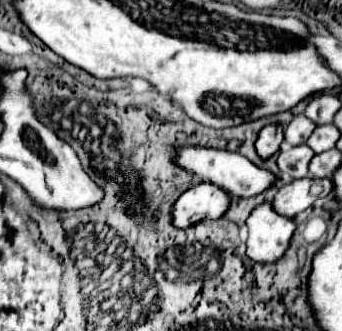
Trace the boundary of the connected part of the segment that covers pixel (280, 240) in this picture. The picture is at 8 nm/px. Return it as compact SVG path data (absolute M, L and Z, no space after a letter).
M261 203L247 219L247 257L255 263L275 263L289 249L295 221L273 211L271 203Z

